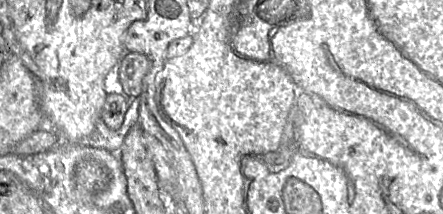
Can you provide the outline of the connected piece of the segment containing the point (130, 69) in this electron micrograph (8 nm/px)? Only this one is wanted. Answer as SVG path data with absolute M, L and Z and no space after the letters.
M125 52L118 64L118 79L122 94L128 98L139 97L142 91L142 81L150 68L148 57L142 53Z

